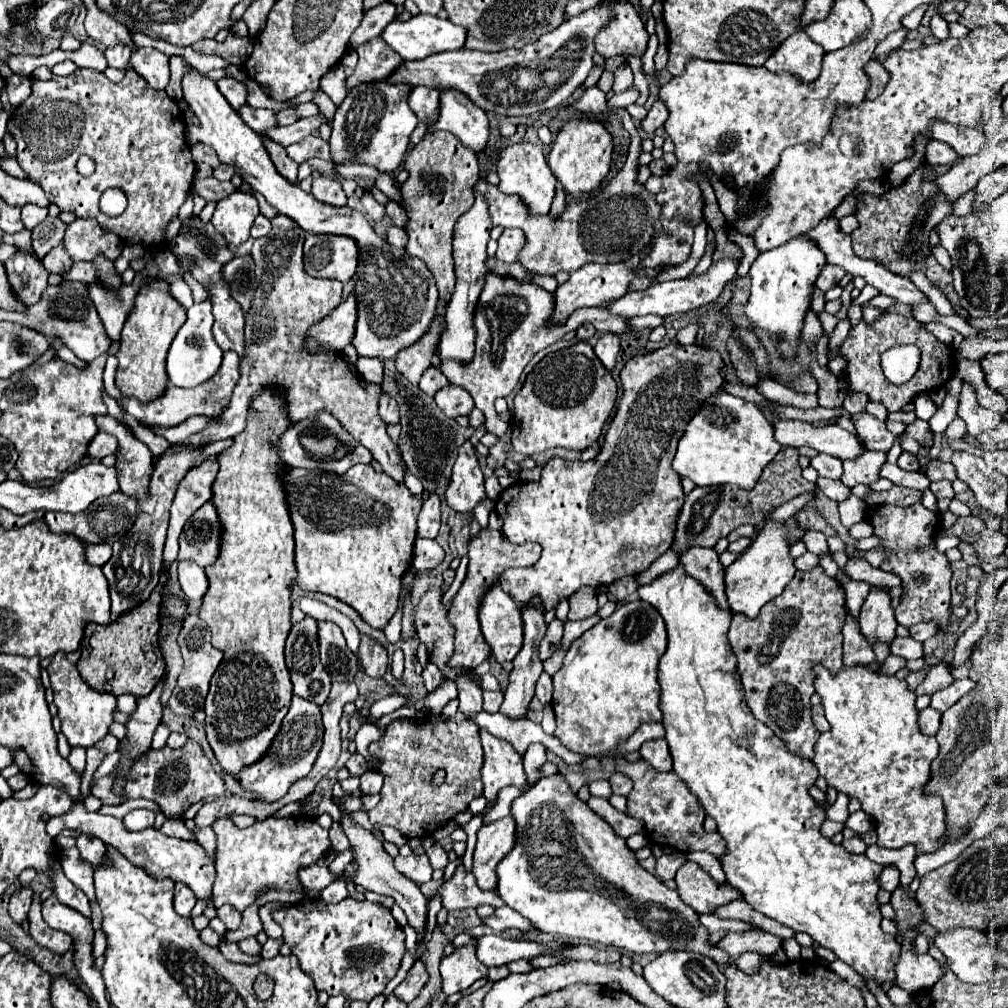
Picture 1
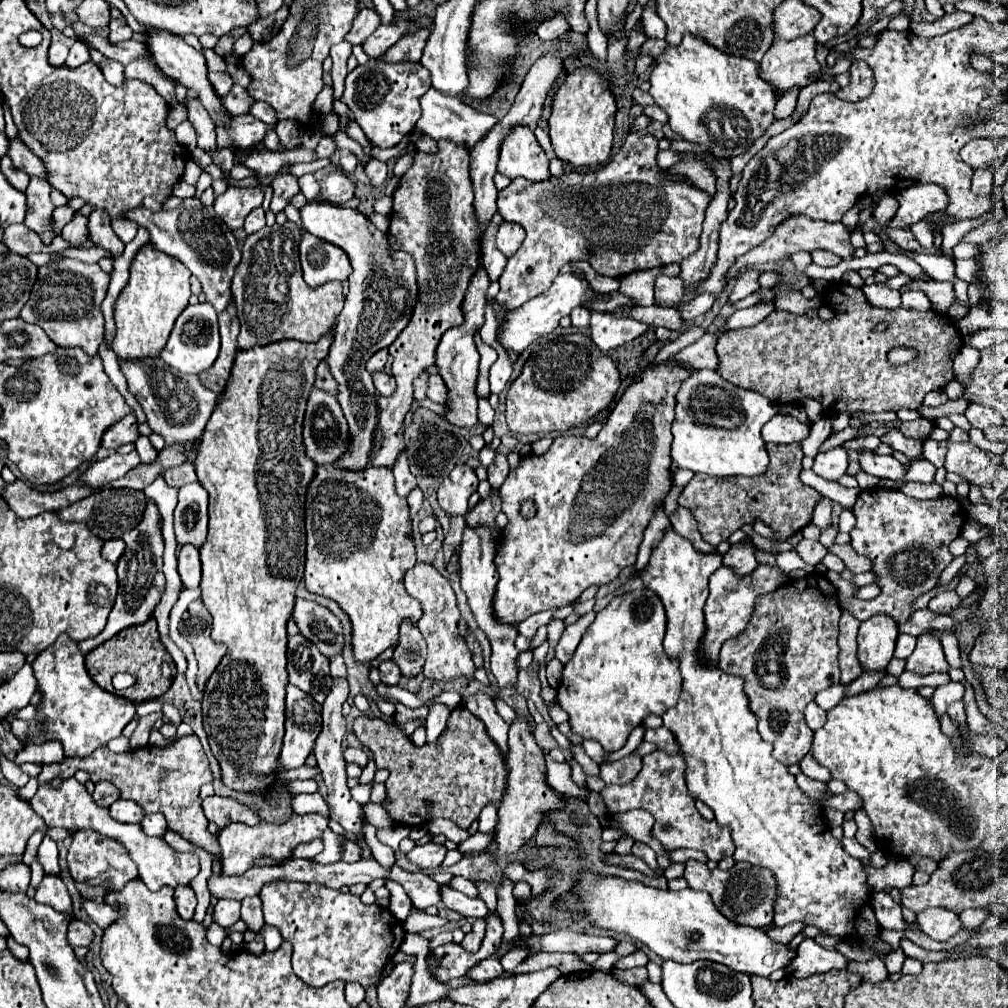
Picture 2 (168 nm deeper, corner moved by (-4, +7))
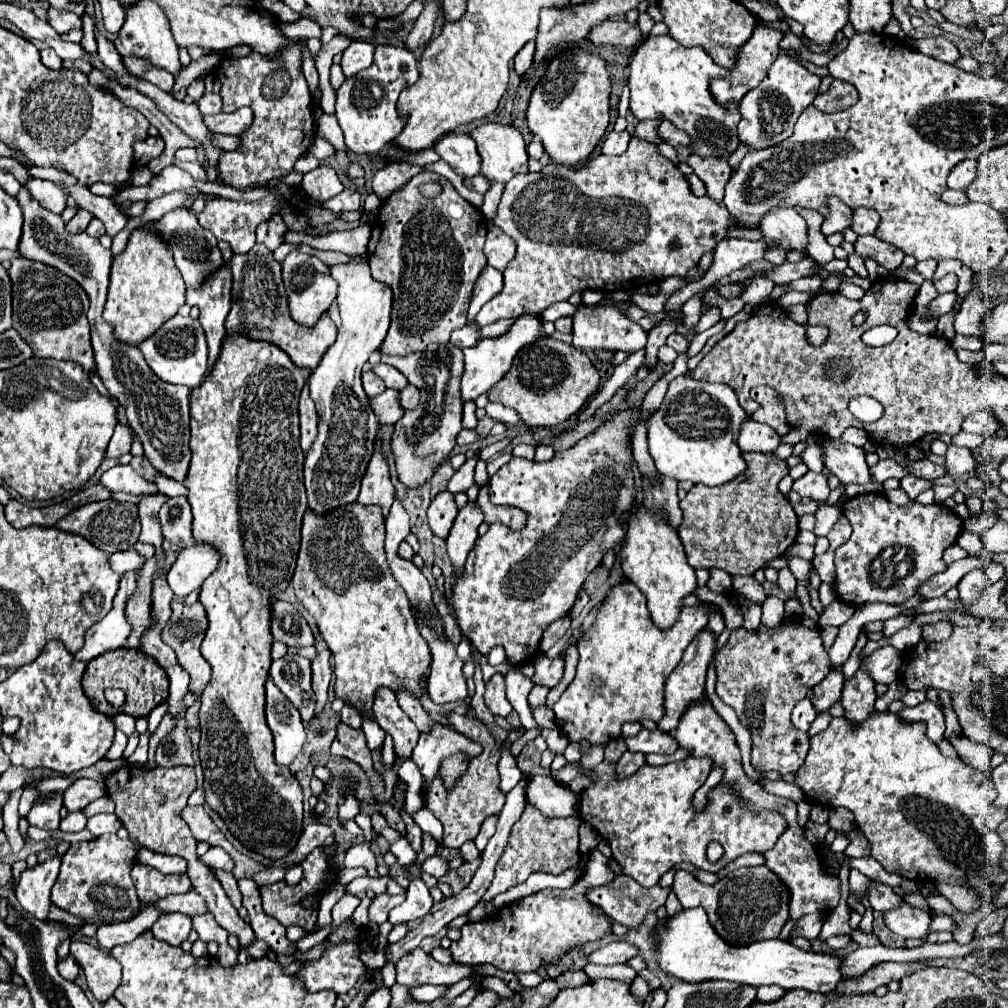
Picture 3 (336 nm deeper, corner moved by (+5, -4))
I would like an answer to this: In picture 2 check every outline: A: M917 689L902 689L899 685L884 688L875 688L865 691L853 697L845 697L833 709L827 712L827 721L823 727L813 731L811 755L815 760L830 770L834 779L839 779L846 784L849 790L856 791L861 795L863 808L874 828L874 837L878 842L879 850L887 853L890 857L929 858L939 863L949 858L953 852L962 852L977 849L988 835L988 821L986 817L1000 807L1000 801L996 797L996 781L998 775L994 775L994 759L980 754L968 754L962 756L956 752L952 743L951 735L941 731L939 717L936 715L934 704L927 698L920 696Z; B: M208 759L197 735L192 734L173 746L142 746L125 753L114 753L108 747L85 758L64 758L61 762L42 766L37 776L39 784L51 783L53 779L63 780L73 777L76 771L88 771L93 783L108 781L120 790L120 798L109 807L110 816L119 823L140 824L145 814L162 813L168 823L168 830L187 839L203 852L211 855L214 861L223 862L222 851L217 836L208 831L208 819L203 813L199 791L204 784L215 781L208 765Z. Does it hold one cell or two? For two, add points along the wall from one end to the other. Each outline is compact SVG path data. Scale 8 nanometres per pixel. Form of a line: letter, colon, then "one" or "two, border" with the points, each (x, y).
A: one
B: two, border (120, 798), (129, 799), (144, 814)

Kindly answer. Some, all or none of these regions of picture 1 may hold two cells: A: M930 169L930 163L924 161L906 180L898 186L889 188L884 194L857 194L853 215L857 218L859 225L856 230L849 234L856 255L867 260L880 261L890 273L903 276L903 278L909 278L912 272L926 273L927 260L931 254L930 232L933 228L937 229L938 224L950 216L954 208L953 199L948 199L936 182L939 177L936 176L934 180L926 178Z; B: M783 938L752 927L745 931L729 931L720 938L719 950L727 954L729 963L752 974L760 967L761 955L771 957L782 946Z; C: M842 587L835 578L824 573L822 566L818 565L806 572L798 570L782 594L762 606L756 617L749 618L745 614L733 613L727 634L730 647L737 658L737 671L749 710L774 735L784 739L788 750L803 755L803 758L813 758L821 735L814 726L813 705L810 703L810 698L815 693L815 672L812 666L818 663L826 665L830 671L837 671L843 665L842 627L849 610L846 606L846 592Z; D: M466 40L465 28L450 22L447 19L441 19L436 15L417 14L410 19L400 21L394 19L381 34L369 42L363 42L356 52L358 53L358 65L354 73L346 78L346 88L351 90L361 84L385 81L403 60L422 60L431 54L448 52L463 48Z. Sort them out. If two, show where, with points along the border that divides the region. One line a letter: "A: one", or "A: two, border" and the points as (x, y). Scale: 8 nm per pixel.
A: one
B: two, border (760, 955), (755, 951), (745, 951), (731, 963)
C: one
D: two, border (382, 37), (392, 49), (403, 59)

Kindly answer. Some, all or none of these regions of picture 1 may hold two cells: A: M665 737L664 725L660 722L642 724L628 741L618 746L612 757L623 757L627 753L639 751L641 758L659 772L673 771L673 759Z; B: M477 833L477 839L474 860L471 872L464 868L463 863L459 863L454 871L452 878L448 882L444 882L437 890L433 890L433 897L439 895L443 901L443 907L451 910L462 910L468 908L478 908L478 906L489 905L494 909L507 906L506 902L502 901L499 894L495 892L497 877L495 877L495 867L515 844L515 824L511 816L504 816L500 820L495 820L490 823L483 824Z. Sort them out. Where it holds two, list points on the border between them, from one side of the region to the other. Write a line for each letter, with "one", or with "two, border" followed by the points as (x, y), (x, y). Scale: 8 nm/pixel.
A: two, border (664, 738), (648, 740), (639, 751)
B: two, border (471, 871), (476, 884), (480, 888), (494, 891)

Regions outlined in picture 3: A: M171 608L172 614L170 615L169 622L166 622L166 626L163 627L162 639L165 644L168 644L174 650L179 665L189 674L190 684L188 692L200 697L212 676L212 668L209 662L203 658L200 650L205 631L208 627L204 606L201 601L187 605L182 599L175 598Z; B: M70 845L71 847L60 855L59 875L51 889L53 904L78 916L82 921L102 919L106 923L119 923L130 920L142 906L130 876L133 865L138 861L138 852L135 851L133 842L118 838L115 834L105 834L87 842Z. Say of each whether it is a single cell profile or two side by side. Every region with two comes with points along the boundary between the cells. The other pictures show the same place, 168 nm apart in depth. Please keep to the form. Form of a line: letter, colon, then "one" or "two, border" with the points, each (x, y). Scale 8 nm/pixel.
A: one
B: one

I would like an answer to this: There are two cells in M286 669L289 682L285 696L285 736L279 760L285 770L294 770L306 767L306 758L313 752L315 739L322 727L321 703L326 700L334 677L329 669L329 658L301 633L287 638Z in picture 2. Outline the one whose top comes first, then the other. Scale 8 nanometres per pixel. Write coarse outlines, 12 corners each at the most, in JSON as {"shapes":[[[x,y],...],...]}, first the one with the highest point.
{"shapes":[[[301,633],[287,638],[291,685],[324,703],[329,658]],[[286,684],[285,770],[306,767],[322,727],[322,707]]]}

